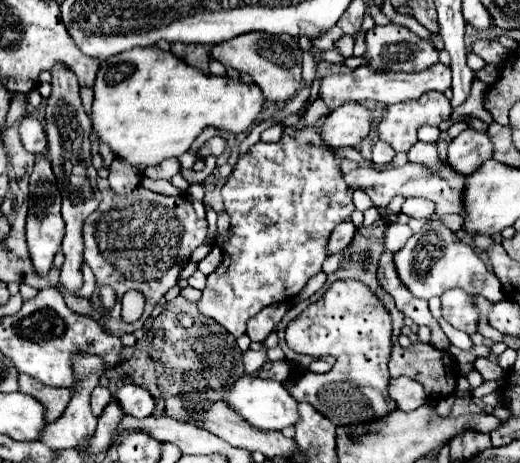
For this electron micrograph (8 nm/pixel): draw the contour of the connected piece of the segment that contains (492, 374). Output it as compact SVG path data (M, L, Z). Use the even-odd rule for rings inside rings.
M478 358L474 368L482 374L484 380L500 380L504 376L504 370L496 362L492 362L488 358Z

